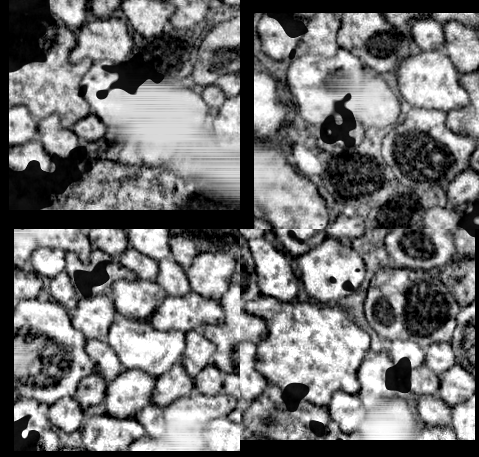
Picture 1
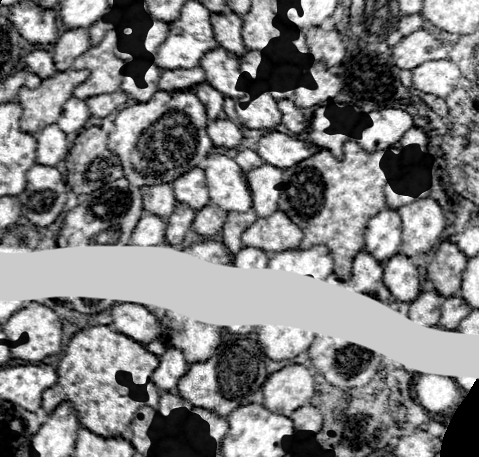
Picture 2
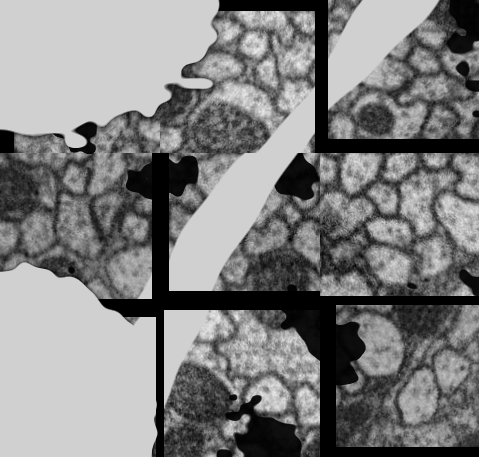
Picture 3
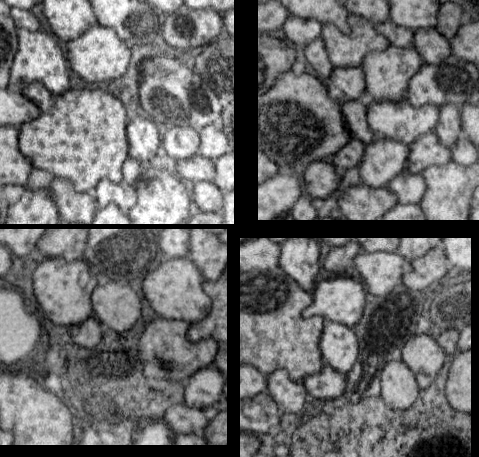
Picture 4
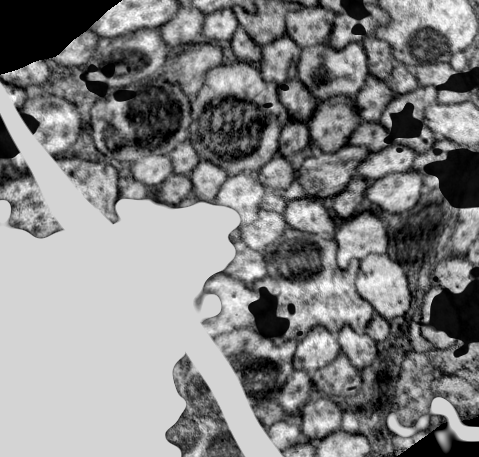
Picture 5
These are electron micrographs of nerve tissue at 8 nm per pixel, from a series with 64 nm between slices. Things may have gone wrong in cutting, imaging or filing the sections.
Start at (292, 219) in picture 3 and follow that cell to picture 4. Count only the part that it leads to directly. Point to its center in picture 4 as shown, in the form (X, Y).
(304, 212)

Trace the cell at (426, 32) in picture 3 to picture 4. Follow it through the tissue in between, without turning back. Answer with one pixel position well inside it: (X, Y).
(450, 17)

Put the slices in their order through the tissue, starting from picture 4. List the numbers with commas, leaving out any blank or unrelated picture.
4, 2, 1, 5, 3

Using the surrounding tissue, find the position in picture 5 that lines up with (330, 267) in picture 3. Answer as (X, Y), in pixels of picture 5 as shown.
(336, 223)

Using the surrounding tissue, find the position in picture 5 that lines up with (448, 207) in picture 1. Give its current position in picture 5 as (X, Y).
(289, 416)

